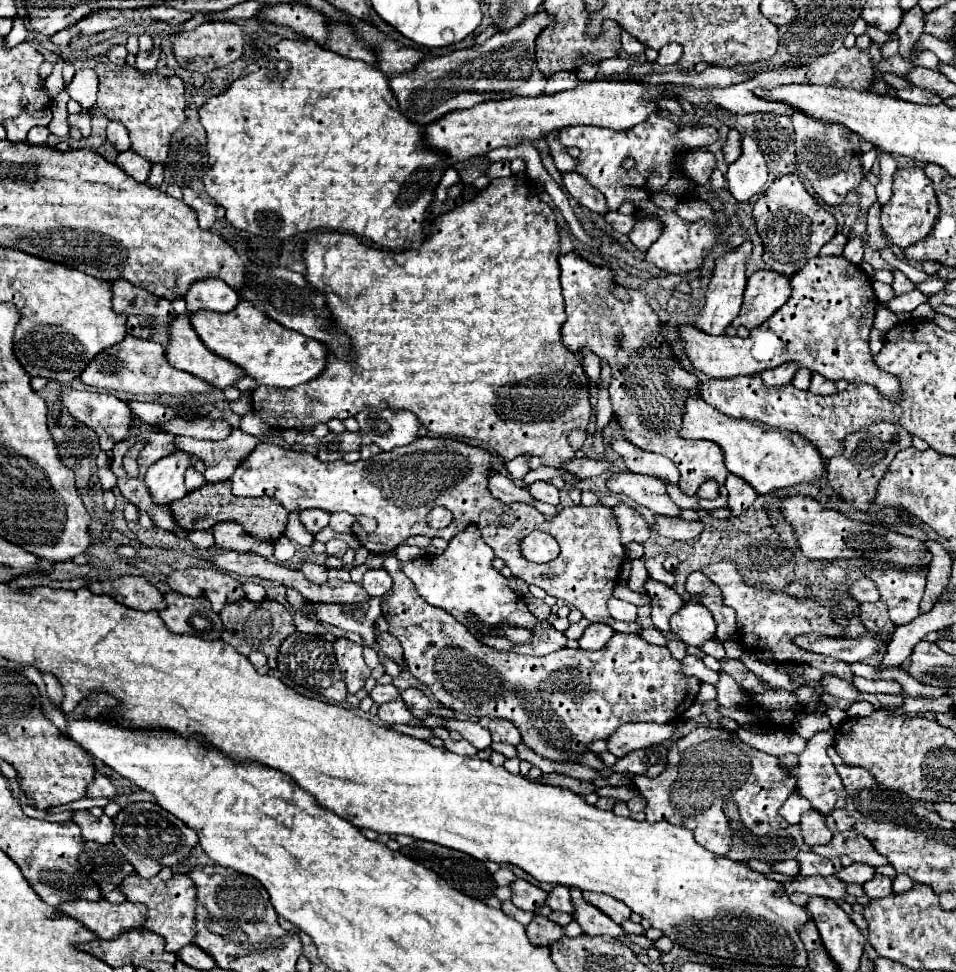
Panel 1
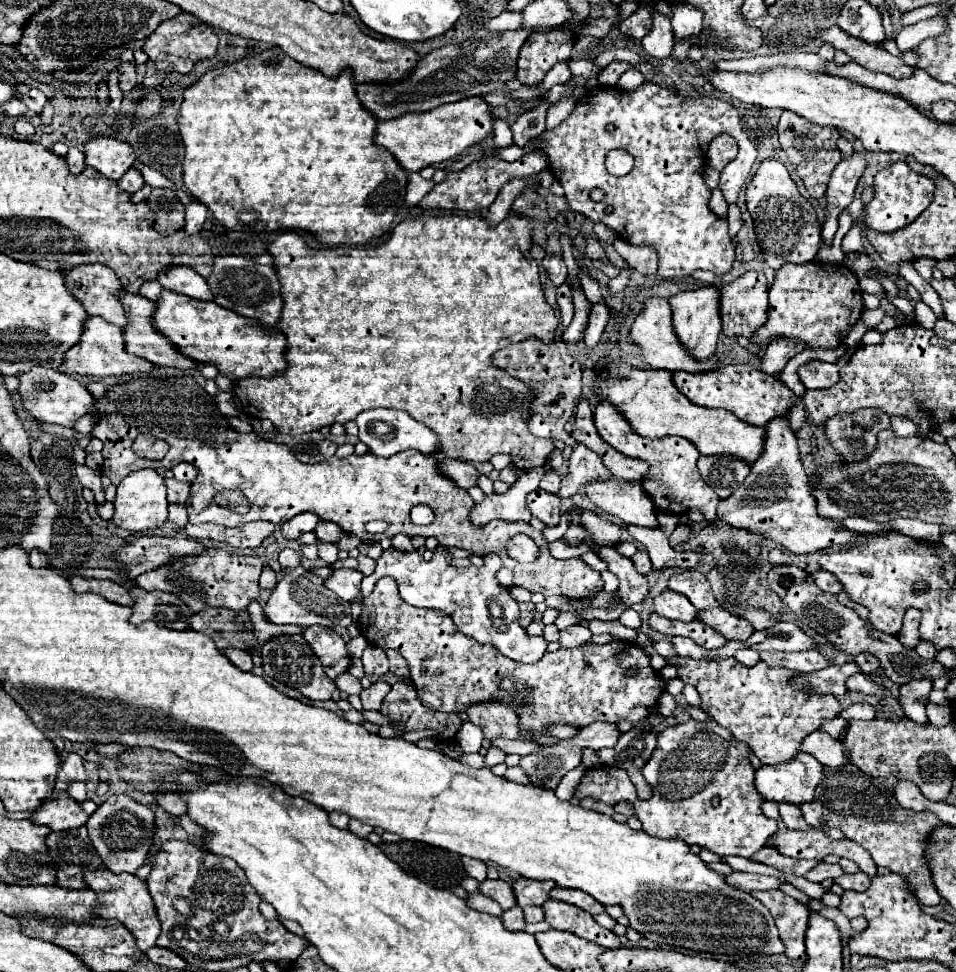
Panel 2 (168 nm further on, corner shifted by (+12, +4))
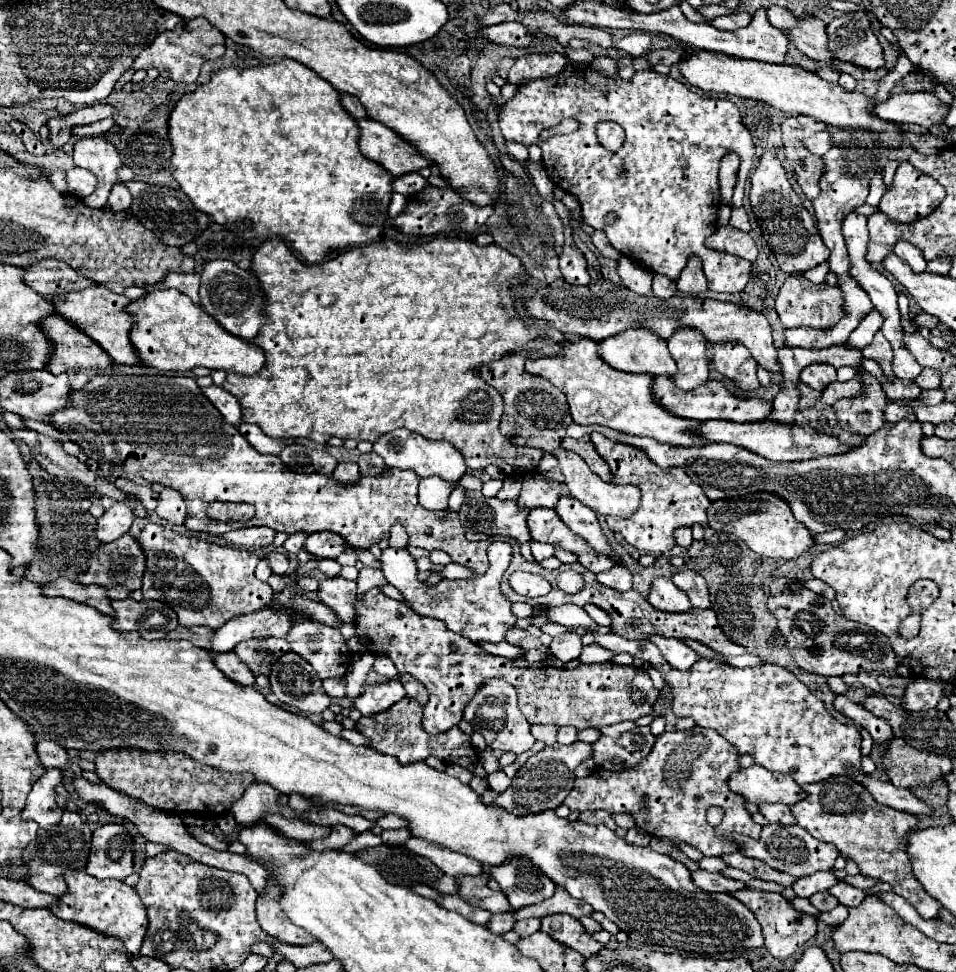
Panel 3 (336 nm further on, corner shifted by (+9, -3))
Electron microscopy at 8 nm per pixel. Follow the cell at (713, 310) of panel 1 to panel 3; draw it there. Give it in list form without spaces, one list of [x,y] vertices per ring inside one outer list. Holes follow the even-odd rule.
[[[677,331],[669,341],[669,353],[677,363],[677,373],[669,379],[681,391],[693,391],[703,385],[709,377],[709,359],[707,359],[707,341],[699,331]]]

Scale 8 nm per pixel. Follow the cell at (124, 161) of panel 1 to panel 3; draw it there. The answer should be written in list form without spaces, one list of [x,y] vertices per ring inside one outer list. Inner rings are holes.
[[[85,137],[75,143],[73,159],[77,167],[83,167],[99,177],[99,187],[95,193],[83,199],[85,205],[91,209],[103,207],[113,183],[117,181],[117,171],[121,169],[117,149],[103,137]]]

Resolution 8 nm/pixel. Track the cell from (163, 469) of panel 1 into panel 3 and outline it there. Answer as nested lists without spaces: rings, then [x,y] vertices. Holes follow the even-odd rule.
[[[133,497],[135,509],[131,511],[131,507],[127,507],[125,503],[113,503],[111,509],[107,509],[99,519],[97,519],[97,527],[95,527],[95,539],[101,543],[111,543],[115,539],[119,539],[121,535],[125,535],[133,523],[135,517],[147,517],[145,507],[141,505],[141,501],[137,501]]]

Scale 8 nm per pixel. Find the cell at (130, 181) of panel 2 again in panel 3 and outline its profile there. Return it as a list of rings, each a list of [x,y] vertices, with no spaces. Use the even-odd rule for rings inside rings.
[[[115,185],[111,189],[111,195],[109,195],[109,201],[105,203],[105,207],[113,213],[119,213],[119,211],[127,211],[131,205],[131,195],[127,191],[127,187],[123,185]]]

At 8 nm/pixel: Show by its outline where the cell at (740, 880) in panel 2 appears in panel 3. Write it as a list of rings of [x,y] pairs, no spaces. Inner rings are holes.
[[[691,871],[691,879],[693,883],[703,889],[703,891],[709,891],[709,893],[727,893],[727,891],[737,891],[737,889],[743,889],[745,883],[743,881],[735,881],[735,879],[727,879],[719,873],[709,873],[709,871]]]

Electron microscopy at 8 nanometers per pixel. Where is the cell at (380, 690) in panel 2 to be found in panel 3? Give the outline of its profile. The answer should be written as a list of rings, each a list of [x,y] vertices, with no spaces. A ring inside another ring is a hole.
[[[391,677],[391,679],[369,685],[355,699],[355,707],[361,711],[361,715],[375,715],[375,713],[387,711],[391,705],[395,705],[403,697],[405,697],[405,689],[399,677]]]

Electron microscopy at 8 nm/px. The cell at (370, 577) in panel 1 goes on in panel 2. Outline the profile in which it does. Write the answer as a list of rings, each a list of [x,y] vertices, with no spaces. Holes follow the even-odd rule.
[[[334,570],[328,580],[324,580],[324,586],[334,590],[342,600],[354,600],[360,594],[360,584],[362,584],[364,574],[358,570]]]

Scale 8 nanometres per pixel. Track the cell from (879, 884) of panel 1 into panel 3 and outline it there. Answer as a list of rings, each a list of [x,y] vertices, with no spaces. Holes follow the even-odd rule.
[[[837,883],[837,885],[833,885],[833,887],[829,889],[829,893],[835,895],[835,899],[837,899],[841,905],[845,905],[845,907],[859,907],[859,903],[861,903],[863,897],[865,897],[865,893],[863,893],[861,889],[855,889],[855,887],[847,885],[847,883]]]

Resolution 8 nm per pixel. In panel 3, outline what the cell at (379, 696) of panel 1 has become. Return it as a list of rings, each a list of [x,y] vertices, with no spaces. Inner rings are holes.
[[[325,679],[325,681],[323,681],[323,691],[325,691],[329,697],[343,699],[343,697],[345,697],[345,679]]]

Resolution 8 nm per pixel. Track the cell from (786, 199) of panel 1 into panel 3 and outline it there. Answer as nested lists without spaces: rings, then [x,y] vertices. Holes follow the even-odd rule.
[[[765,151],[761,155],[761,159],[751,175],[749,199],[751,199],[751,207],[757,217],[757,223],[763,231],[763,237],[769,243],[771,251],[775,253],[775,259],[783,273],[799,275],[829,259],[829,249],[821,241],[811,213],[799,201],[797,193],[793,191],[787,175],[785,175],[781,161],[771,151]]]

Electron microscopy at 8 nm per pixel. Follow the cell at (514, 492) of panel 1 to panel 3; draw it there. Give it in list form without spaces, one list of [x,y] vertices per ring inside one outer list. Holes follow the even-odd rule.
[[[439,477],[421,479],[419,481],[419,503],[431,511],[445,509],[449,493],[453,491],[453,485],[455,483],[443,483],[443,479]]]

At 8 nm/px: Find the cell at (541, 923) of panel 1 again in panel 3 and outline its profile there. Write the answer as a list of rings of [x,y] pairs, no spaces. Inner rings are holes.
[[[497,913],[497,915],[491,915],[491,919],[487,921],[487,929],[493,931],[495,935],[503,935],[507,931],[513,929],[513,913]]]

